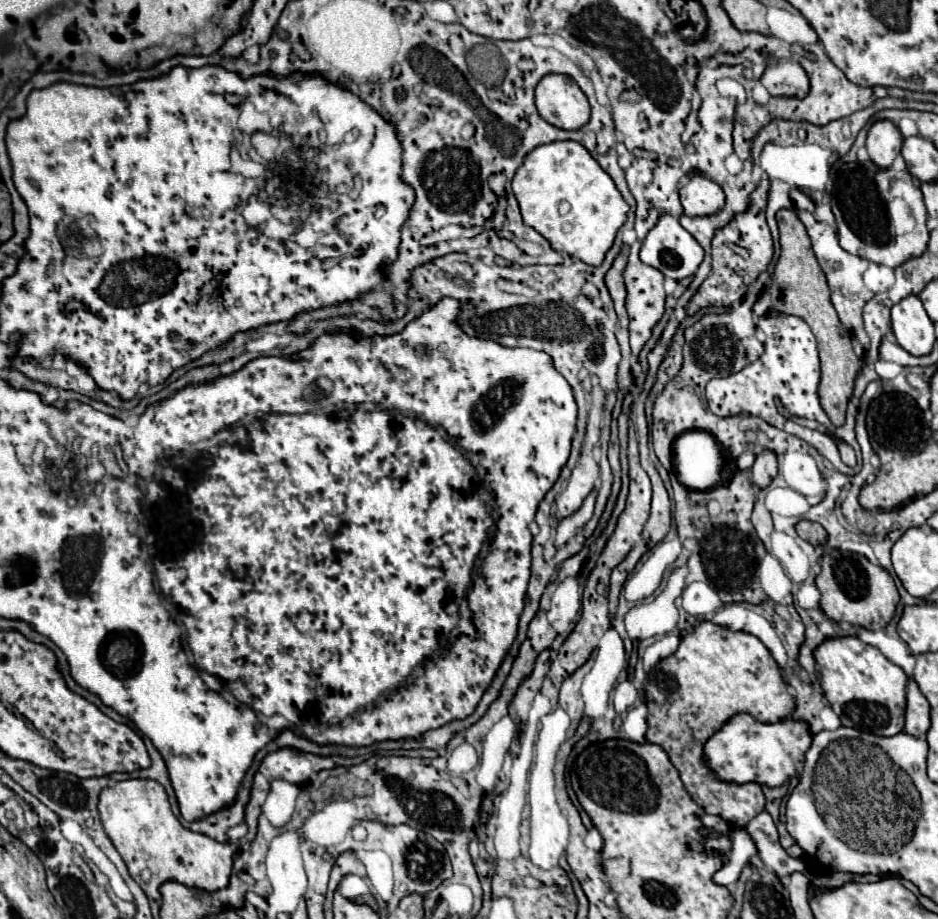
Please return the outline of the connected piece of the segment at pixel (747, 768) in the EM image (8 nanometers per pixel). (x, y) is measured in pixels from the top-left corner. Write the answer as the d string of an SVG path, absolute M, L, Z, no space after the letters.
M735 715L727 721L707 743L705 757L707 765L715 771L715 775L723 781L735 781L739 785L757 781L761 785L779 787L789 777L797 775L795 759L805 757L805 751L811 745L811 735L807 733L807 725L803 721L793 721L791 717L773 725L765 725L755 721L751 715Z

